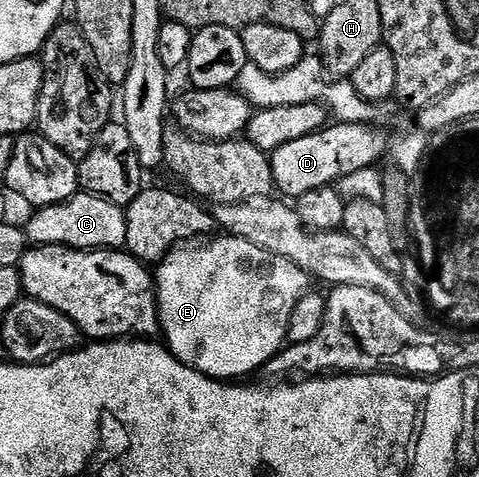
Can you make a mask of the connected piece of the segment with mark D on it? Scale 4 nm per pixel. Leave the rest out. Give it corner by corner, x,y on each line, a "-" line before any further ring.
336,122
317,130
311,135
303,136
301,139
295,139
290,143
284,144
283,147
277,148
274,153
270,154
270,165
274,188
286,198
299,198
314,190
315,187
334,184
355,171
372,168
382,156
385,157
388,152
388,134
377,129
378,126
366,123
343,123

